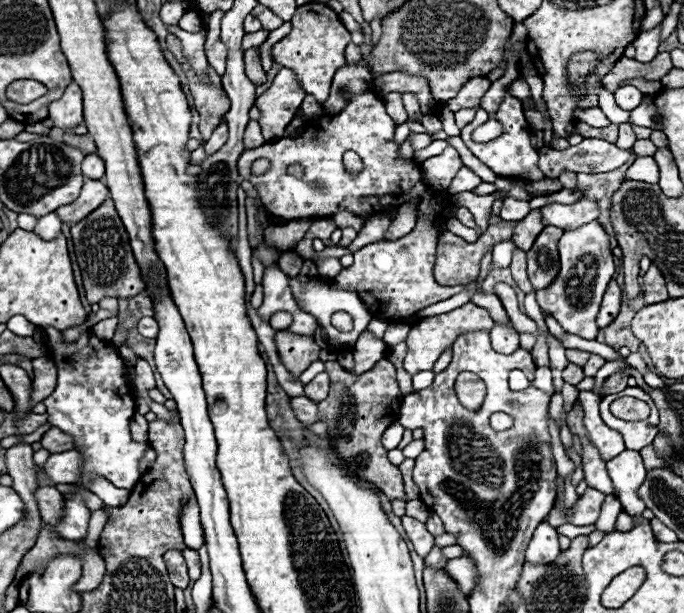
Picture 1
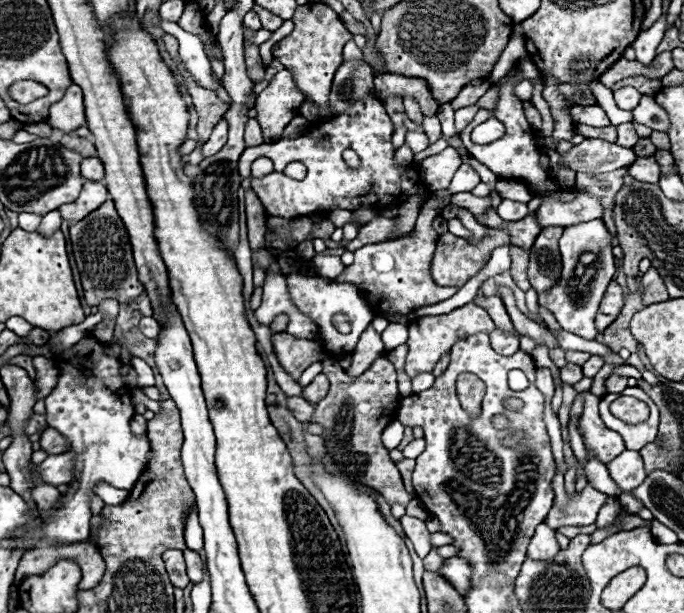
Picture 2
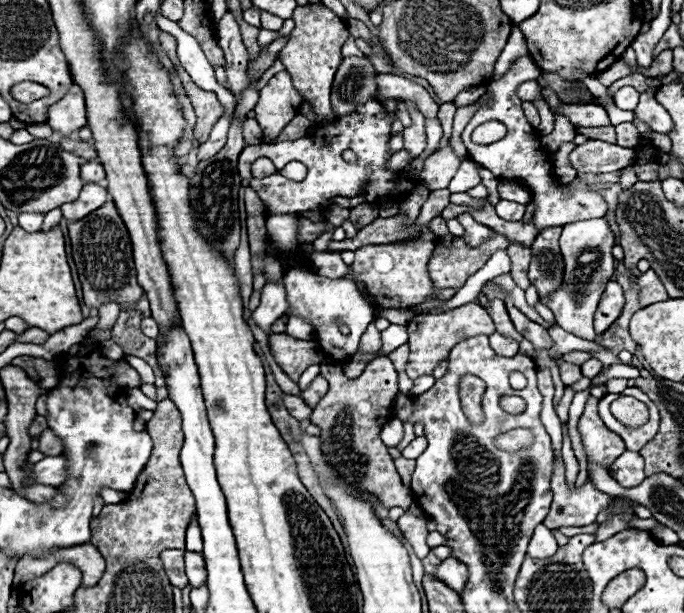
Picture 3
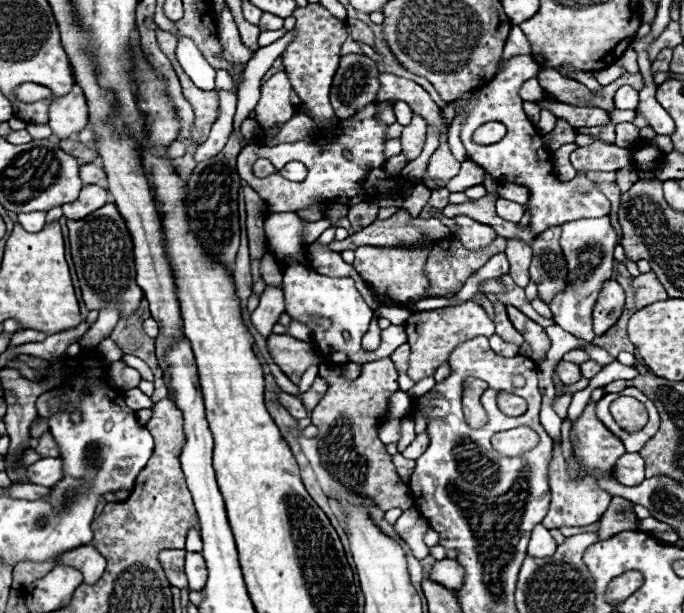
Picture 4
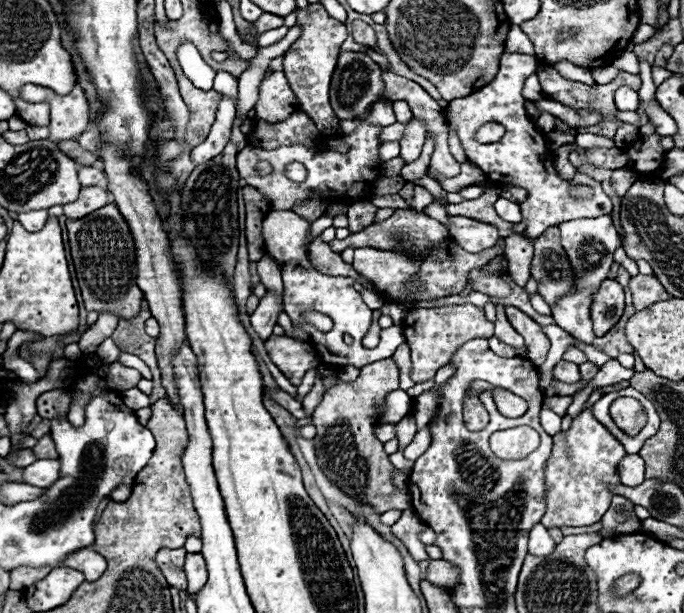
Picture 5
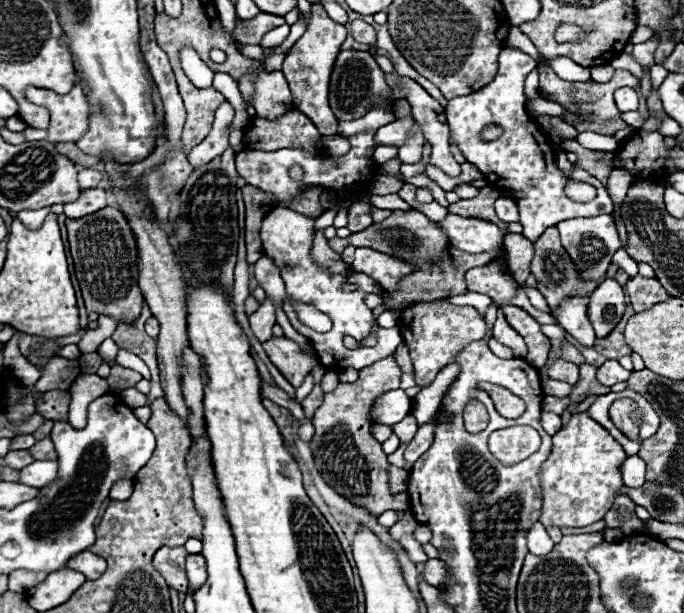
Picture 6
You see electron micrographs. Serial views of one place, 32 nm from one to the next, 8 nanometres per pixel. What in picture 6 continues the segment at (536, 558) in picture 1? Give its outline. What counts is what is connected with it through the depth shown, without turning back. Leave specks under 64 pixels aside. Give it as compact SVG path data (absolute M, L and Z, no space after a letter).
M536 522L530 530L528 530L528 550L534 556L546 556L548 552L552 552L554 542L550 540L550 536L546 534L546 528Z

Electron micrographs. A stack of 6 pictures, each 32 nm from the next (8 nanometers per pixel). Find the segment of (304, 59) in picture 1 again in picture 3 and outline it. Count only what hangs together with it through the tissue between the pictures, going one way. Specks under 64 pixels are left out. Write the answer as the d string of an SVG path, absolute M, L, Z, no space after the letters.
M308 4L308 6L298 6L294 10L294 22L296 28L290 34L290 40L280 52L280 60L286 68L286 72L292 78L294 88L300 92L304 102L308 102L316 114L316 124L326 126L336 120L332 108L330 108L330 86L332 86L332 76L342 60L340 48L348 40L350 32L346 30L346 24L332 14L326 6L322 4Z

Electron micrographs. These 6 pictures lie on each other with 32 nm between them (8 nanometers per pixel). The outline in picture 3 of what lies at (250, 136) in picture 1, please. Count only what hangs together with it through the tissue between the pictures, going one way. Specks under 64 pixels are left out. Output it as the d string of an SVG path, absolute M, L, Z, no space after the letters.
M254 118L244 120L242 134L244 134L246 144L260 144L260 140L262 140L262 130L260 130L260 126L258 126L258 122Z

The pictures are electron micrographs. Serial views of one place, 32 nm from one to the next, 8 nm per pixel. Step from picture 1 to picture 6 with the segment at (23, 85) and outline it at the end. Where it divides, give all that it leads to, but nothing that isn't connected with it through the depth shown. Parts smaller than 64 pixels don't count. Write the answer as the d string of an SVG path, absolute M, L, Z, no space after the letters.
M78 84L64 96L44 88L28 88L26 98L50 110L48 142L78 142L88 130L88 102Z

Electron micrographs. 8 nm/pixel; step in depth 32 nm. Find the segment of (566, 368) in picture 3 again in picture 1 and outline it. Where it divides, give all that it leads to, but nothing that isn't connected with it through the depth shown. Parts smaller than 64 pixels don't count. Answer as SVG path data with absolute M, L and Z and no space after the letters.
M568 364L568 366L562 370L562 378L564 378L564 382L576 386L576 384L584 378L584 372L582 372L582 368L576 364Z

